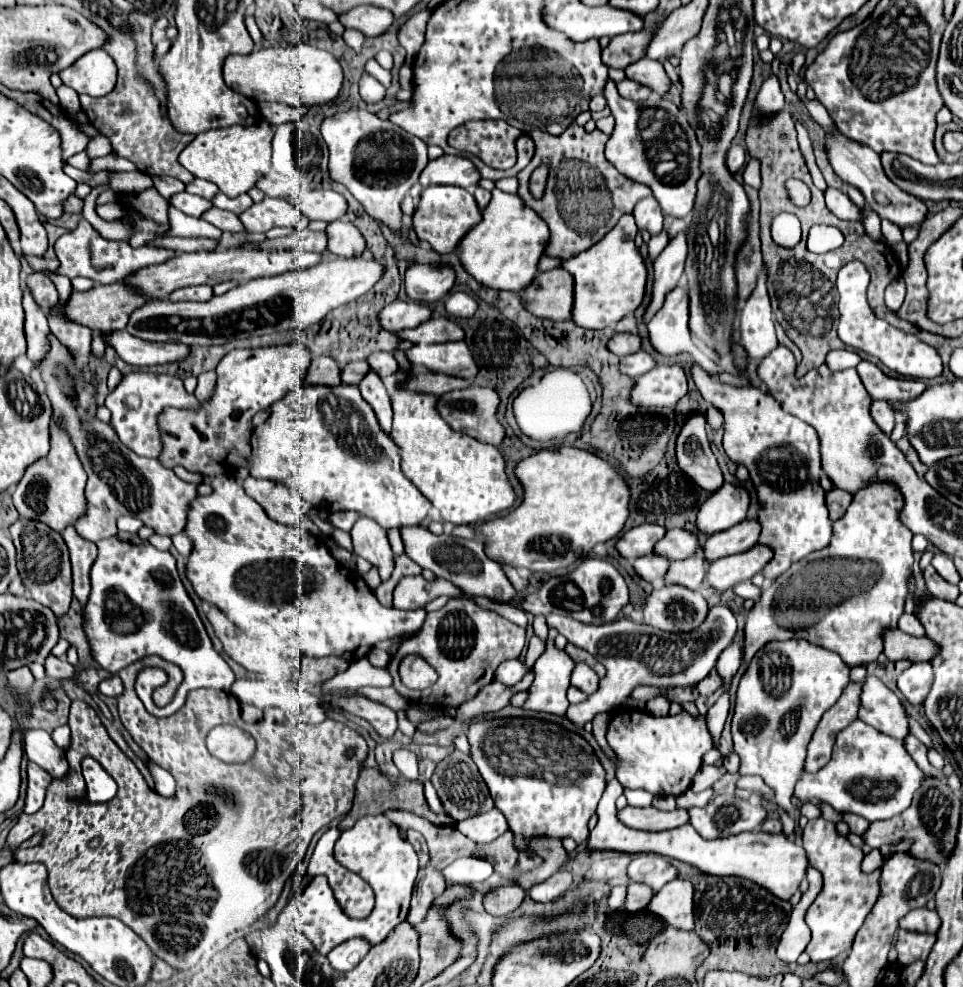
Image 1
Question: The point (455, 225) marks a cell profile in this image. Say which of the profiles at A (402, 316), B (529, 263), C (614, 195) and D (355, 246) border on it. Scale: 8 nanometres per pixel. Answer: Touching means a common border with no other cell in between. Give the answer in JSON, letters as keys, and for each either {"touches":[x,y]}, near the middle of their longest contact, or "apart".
{"A":"apart","B":{"touches":[470,229]},"C":"apart","D":"apart"}

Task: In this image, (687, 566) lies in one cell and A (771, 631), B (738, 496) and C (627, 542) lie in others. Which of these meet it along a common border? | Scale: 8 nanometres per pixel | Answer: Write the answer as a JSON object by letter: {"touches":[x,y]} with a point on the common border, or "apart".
{"A":"apart","B":"apart","C":"apart"}

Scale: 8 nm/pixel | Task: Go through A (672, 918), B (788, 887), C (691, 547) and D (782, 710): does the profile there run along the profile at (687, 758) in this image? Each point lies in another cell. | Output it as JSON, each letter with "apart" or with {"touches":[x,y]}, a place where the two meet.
{"A":"apart","B":{"touches":[620,782]},"C":"apart","D":"apart"}

